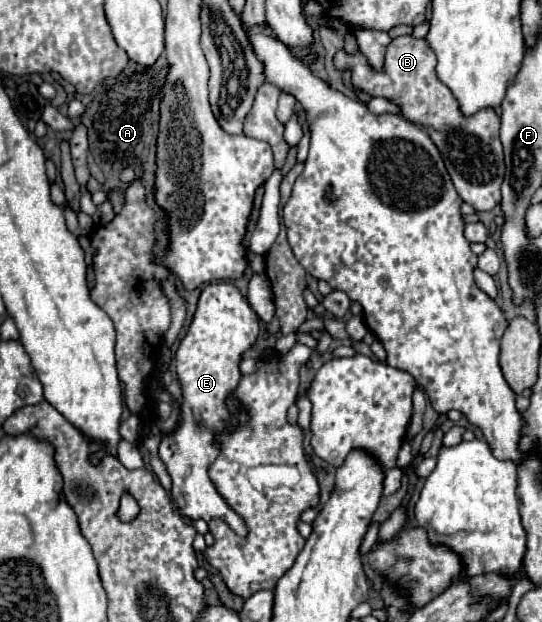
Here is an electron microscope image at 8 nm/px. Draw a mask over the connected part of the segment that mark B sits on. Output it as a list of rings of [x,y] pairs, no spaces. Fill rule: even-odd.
[[[403,35],[397,37],[385,53],[385,69],[383,71],[373,71],[365,57],[361,53],[349,55],[345,51],[339,51],[335,55],[335,67],[339,69],[351,69],[353,73],[353,85],[357,89],[367,91],[369,95],[379,95],[379,97],[387,97],[393,103],[397,103],[401,107],[401,115],[413,123],[419,123],[427,129],[429,137],[433,139],[433,143],[437,145],[437,149],[443,155],[445,167],[451,175],[451,181],[459,193],[459,197],[469,203],[475,211],[491,211],[499,201],[501,201],[501,183],[503,183],[503,173],[505,173],[505,165],[503,165],[503,149],[501,149],[501,141],[499,141],[499,117],[493,109],[481,109],[479,113],[471,115],[471,117],[463,117],[459,111],[459,105],[455,101],[455,97],[451,95],[449,87],[443,85],[437,75],[435,75],[435,53],[429,49],[429,45],[423,39],[413,39],[411,35]]]

